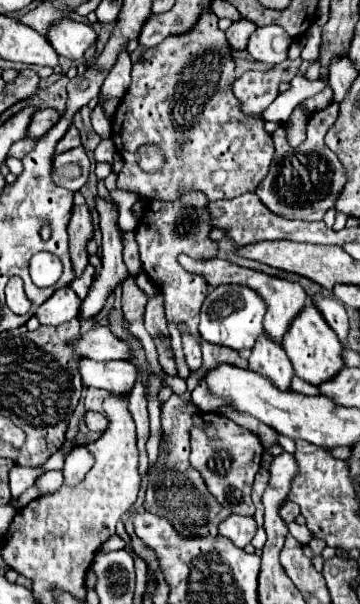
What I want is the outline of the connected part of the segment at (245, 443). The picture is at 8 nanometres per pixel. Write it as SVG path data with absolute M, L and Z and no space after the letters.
M194 413L190 427L190 445L192 445L190 463L196 471L200 471L210 493L218 499L218 503L228 507L232 513L254 515L250 493L264 453L260 439L252 431L238 427L234 421L220 413L198 413L198 415Z

